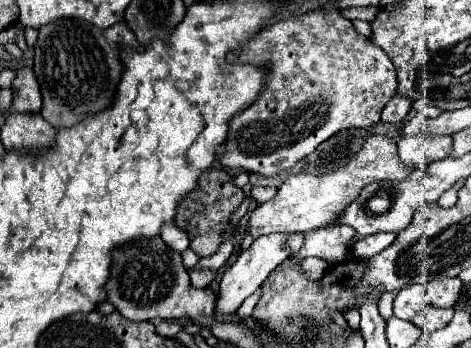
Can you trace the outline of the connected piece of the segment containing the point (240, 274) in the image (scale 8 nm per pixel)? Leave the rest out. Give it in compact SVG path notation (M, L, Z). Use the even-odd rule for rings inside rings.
M287 234L259 236L243 254L239 254L235 264L225 270L225 274L219 282L219 298L215 304L217 314L221 314L221 316L235 314L239 310L239 306L245 302L245 298L249 298L267 280L271 270L275 266L279 266L285 258L289 258L289 252L285 250L285 242L287 242Z

